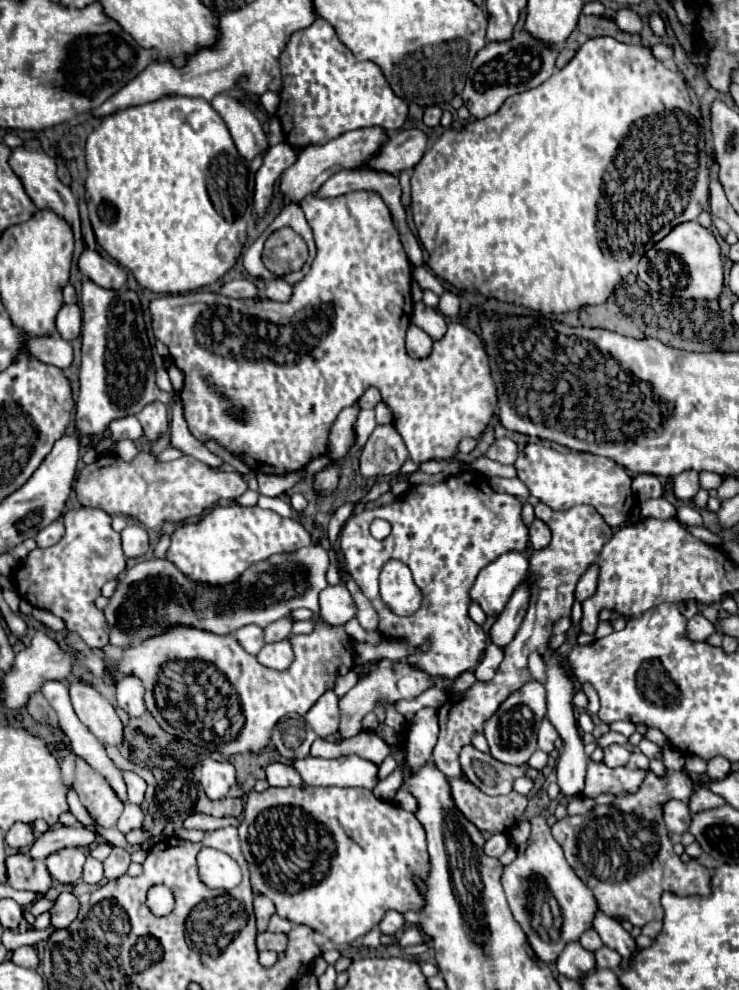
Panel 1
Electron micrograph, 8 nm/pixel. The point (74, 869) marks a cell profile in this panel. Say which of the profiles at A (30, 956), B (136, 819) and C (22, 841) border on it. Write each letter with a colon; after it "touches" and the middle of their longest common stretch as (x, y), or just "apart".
A: apart
B: apart
C: apart

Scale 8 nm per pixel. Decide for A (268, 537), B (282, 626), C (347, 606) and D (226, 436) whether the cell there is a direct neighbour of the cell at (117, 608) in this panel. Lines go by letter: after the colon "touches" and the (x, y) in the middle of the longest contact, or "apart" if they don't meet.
A: touches (239, 574)
B: touches (275, 620)
C: touches (317, 599)
D: apart

